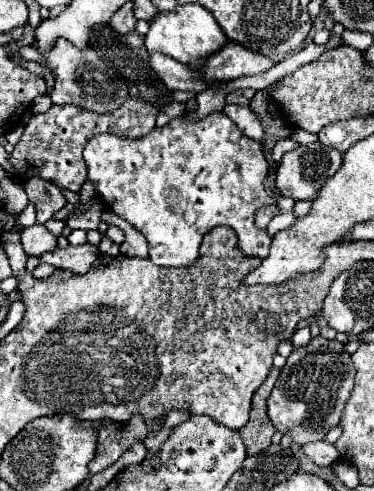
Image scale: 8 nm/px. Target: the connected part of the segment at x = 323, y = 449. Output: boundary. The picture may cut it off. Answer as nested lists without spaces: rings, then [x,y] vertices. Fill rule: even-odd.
[[[317,441],[317,443],[311,443],[311,445],[303,445],[303,453],[311,461],[315,461],[317,465],[323,465],[323,467],[327,467],[327,465],[335,463],[337,459],[341,459],[337,455],[335,445],[333,443],[327,443],[327,441]]]

